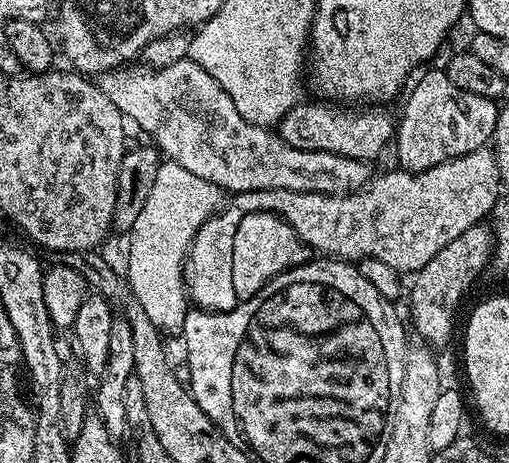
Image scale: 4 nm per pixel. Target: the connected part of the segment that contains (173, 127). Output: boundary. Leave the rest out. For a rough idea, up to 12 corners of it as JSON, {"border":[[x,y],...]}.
{"border":[[190,58],[99,89],[170,163],[224,193],[341,196],[366,160],[251,124]]}

